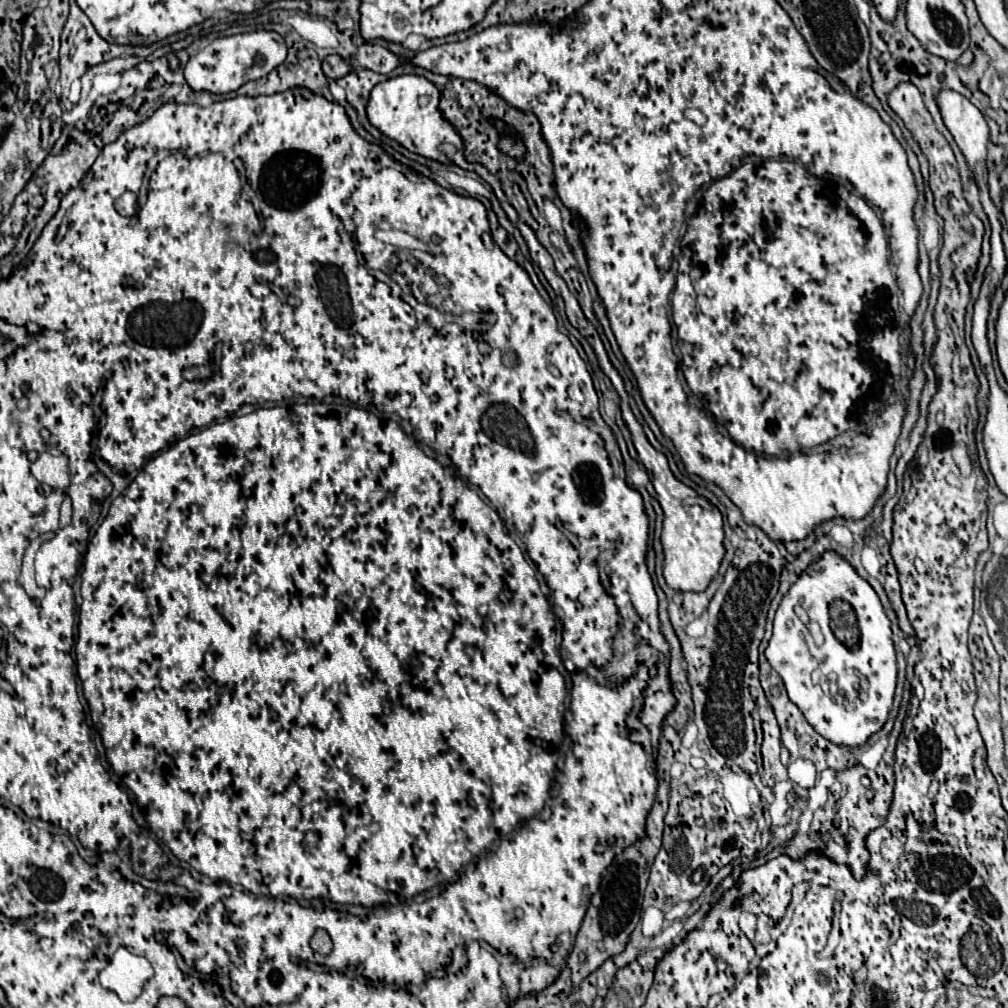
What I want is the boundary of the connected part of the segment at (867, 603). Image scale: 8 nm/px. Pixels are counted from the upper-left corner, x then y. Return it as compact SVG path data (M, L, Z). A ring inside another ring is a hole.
M825 552L821 560L811 564L791 586L789 594L783 598L775 614L773 636L769 640L765 656L783 678L791 702L797 704L807 722L829 742L853 748L863 746L869 736L879 732L887 722L897 684L897 660L891 640L891 622L869 582L863 580L851 568L851 564L847 564L835 552ZM833 600L849 602L857 614L857 624L861 630L857 650L849 650L831 634L829 604ZM797 604L815 604L815 616L821 624L821 632L825 634L825 644L821 646L819 658L819 682L813 680L815 662L803 638L807 626L793 610L793 606Z

